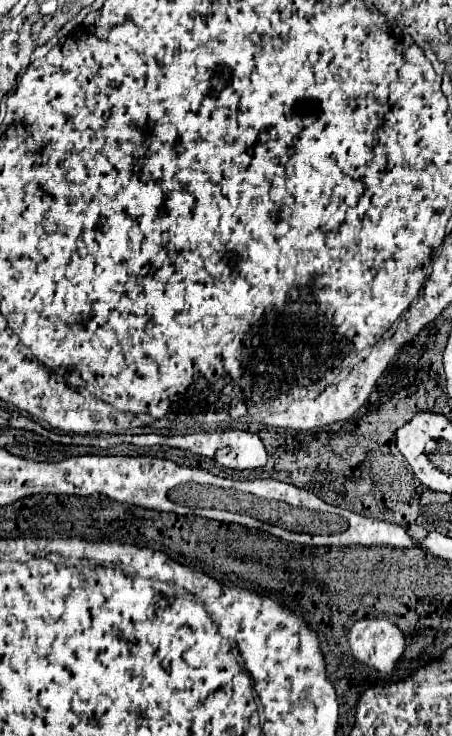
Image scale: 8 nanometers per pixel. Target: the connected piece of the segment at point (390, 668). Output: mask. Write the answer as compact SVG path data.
M387 619L357 621L347 633L347 643L359 663L373 667L381 675L393 673L405 653L405 635Z

